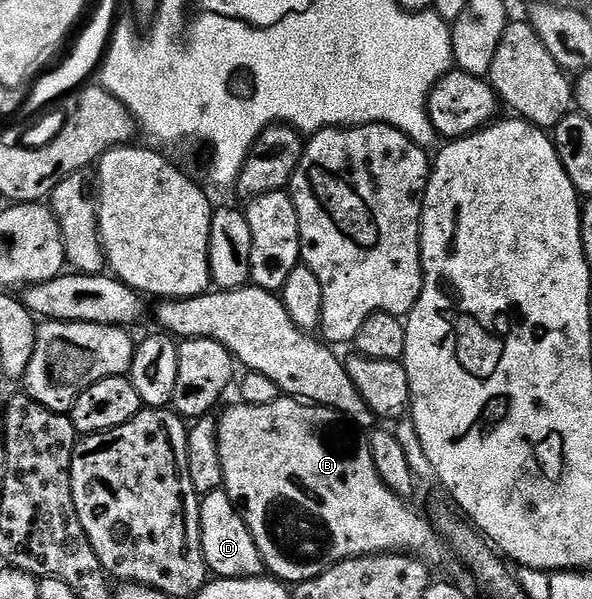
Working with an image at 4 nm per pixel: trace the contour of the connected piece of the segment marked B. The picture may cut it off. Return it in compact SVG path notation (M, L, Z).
M280 399L268 405L238 404L233 406L223 418L220 416L217 421L219 454L223 468L223 489L229 494L239 512L242 513L243 521L249 527L249 531L257 543L264 566L269 570L270 576L284 583L298 583L312 581L315 577L320 577L325 570L332 569L334 565L339 565L343 561L350 561L352 557L406 551L411 555L422 555L424 558L432 559L431 557L437 556L439 552L444 552L444 542L435 532L435 526L431 524L430 520L426 516L418 517L407 506L408 502L387 488L381 475L377 475L377 467L373 463L373 455L371 454L370 440L359 434L361 429L358 424L352 423L336 409L326 409L323 405L304 403L299 399Z

